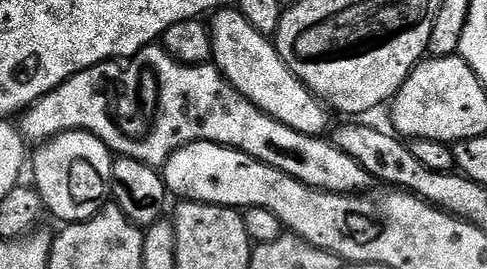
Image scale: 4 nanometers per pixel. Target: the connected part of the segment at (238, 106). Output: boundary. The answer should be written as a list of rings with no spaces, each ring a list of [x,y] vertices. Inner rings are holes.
[[[160,43],[148,45],[141,53],[127,58],[126,64],[134,67],[134,71],[142,75],[142,79],[148,79],[144,81],[144,103],[138,105],[140,109],[128,113],[128,125],[122,131],[126,133],[126,137],[132,135],[132,141],[140,141],[140,145],[122,137],[106,119],[102,109],[104,97],[98,95],[100,83],[96,65],[74,74],[57,89],[47,93],[41,101],[36,101],[29,109],[23,110],[18,121],[20,132],[29,142],[36,141],[35,143],[48,142],[60,133],[93,133],[95,137],[106,142],[113,154],[153,167],[163,167],[179,152],[181,146],[195,141],[209,141],[242,151],[312,189],[359,195],[373,188],[374,178],[360,166],[359,161],[350,159],[350,155],[343,153],[331,140],[302,135],[254,107],[250,99],[243,97],[224,78],[224,74],[215,64],[186,65],[176,61]],[[176,115],[184,115],[184,133],[180,133],[178,137],[172,135],[172,129],[176,127]],[[154,129],[158,129],[156,143]],[[168,139],[174,139],[172,147],[168,147]]]

